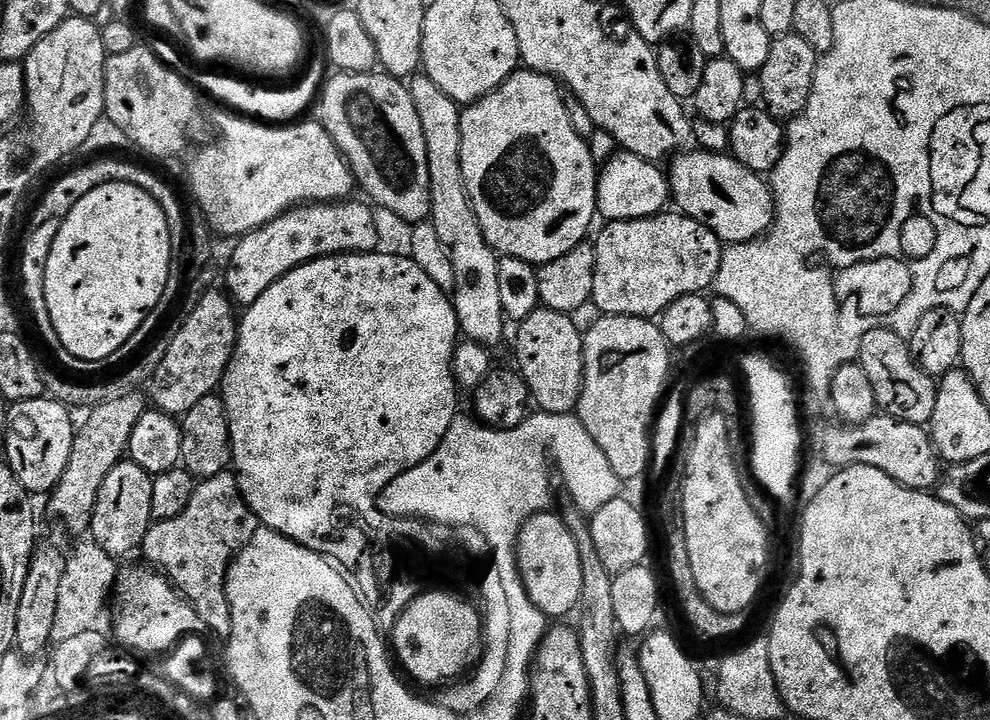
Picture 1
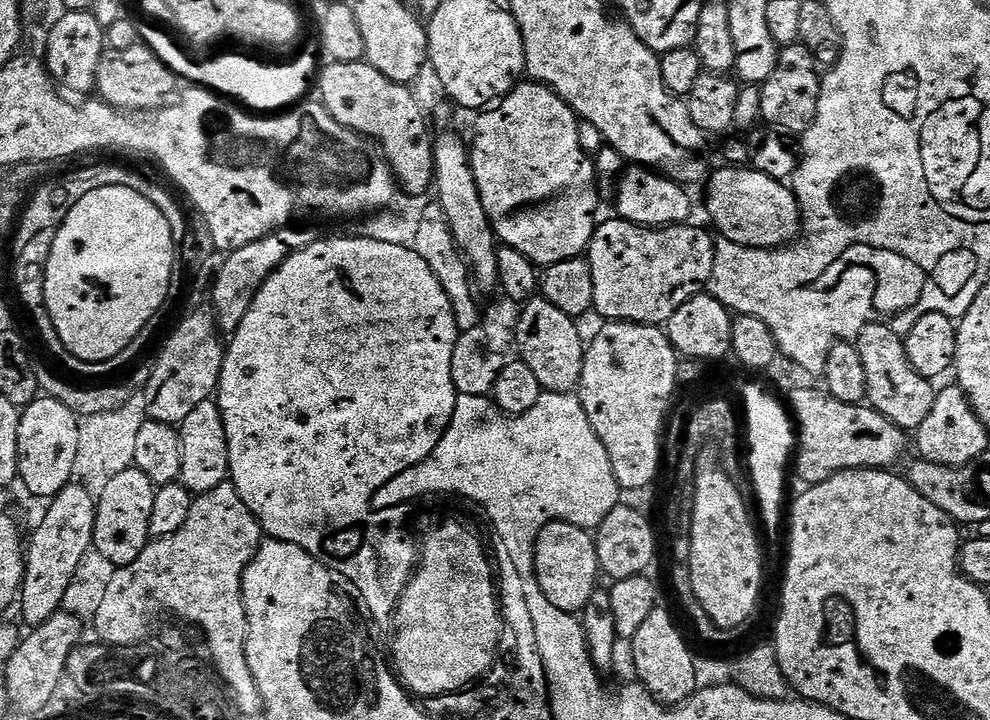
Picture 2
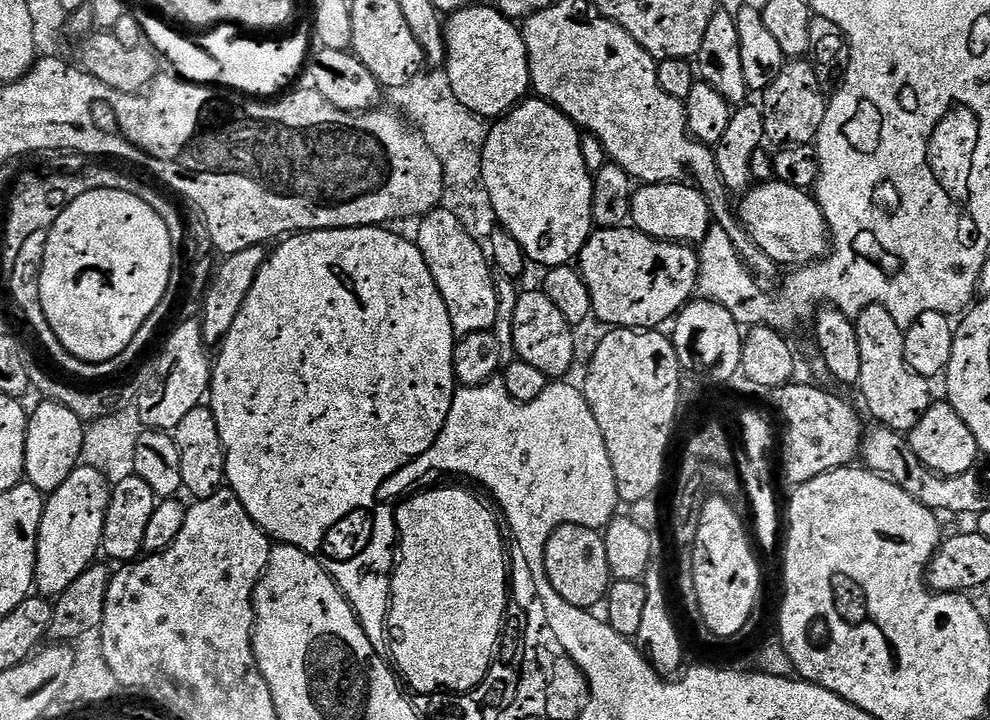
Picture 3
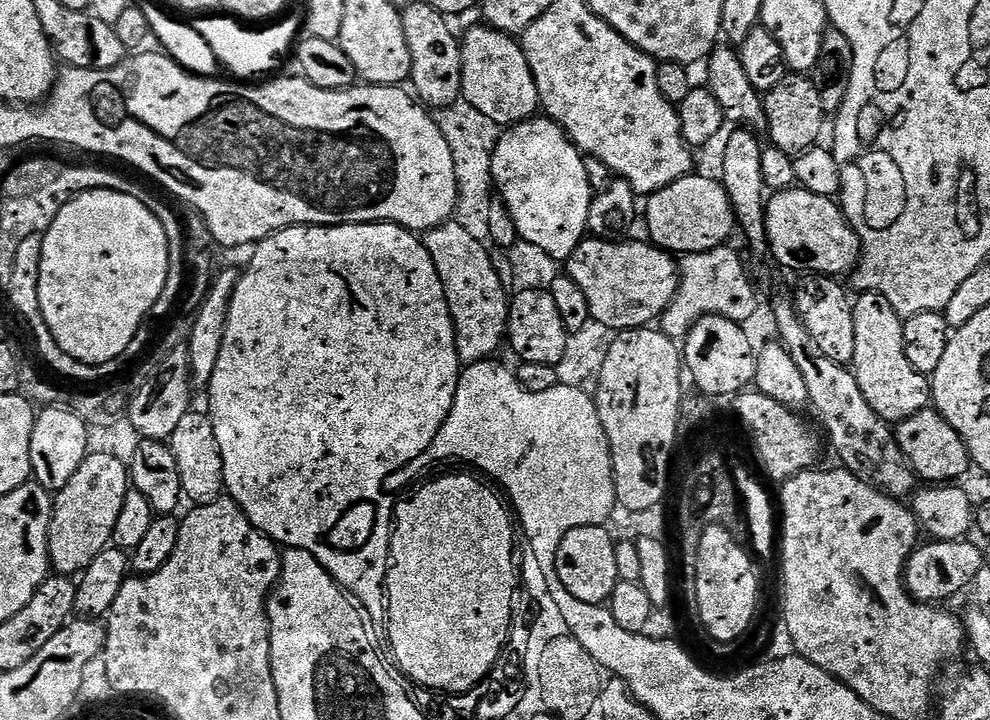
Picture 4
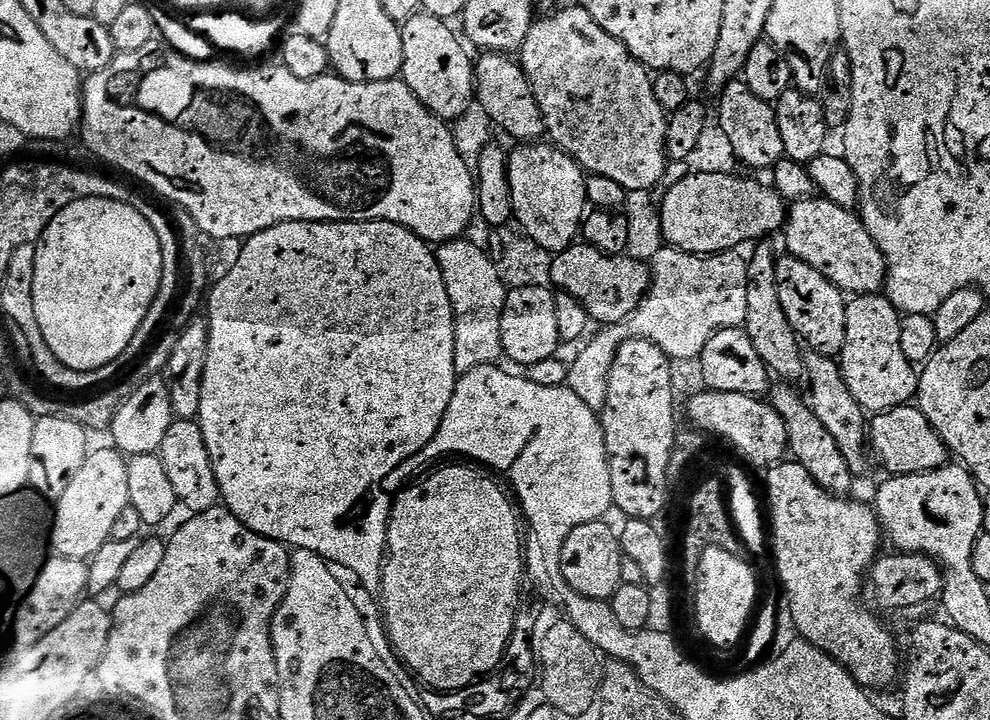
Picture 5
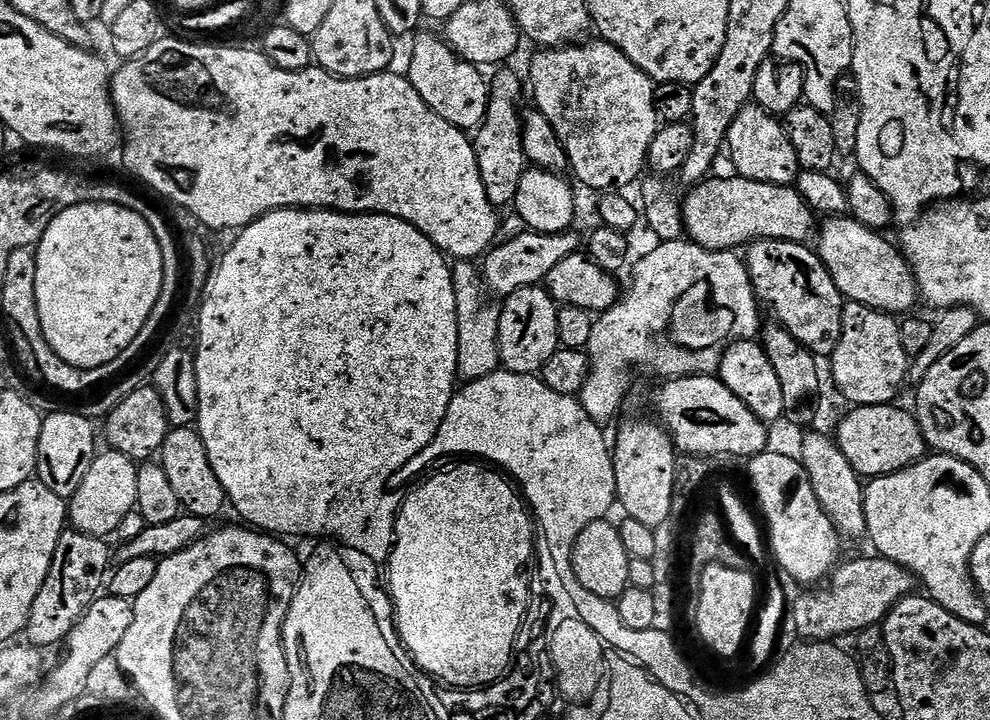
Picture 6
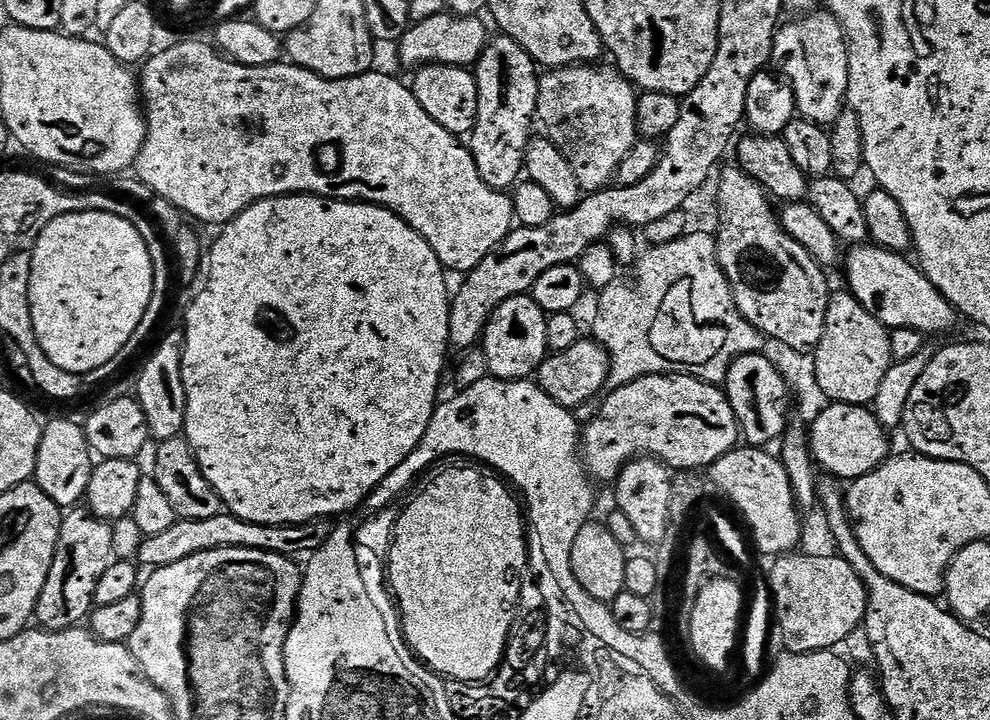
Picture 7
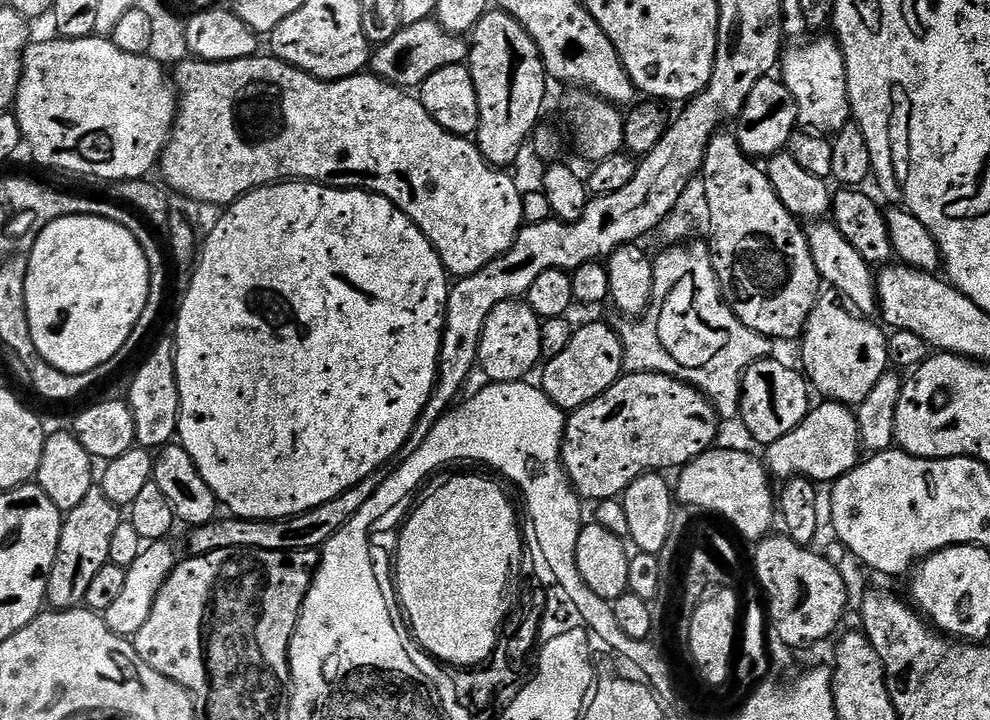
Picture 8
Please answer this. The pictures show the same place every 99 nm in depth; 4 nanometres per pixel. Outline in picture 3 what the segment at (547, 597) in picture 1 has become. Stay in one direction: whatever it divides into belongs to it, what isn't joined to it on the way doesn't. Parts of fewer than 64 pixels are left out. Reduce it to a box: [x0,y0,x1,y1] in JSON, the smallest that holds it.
[544,524,614,610]

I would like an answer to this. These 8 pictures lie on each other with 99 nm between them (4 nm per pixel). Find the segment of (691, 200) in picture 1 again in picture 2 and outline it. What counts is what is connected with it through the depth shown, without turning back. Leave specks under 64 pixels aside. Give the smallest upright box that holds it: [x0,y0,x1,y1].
[706,166,800,248]

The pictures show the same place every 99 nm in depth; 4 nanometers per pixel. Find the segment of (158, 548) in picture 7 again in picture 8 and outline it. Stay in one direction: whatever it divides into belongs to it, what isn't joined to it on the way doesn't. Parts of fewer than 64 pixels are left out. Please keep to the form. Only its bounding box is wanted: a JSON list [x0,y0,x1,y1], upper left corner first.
[188,471,385,556]

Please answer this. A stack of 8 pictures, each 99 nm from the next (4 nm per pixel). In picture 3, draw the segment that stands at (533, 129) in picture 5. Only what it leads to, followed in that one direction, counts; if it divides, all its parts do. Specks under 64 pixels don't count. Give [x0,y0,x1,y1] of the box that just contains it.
[444,2,532,118]

